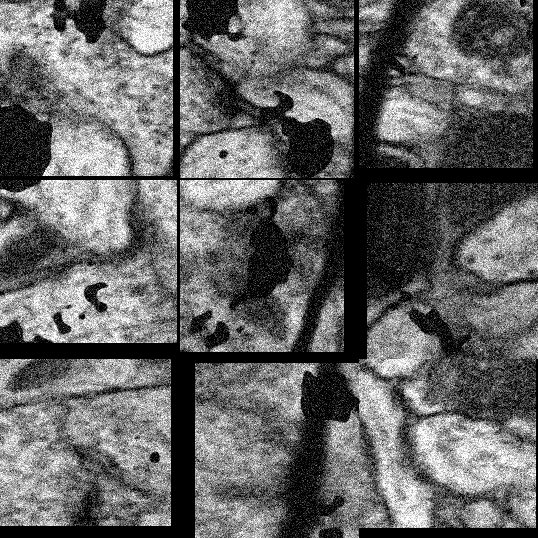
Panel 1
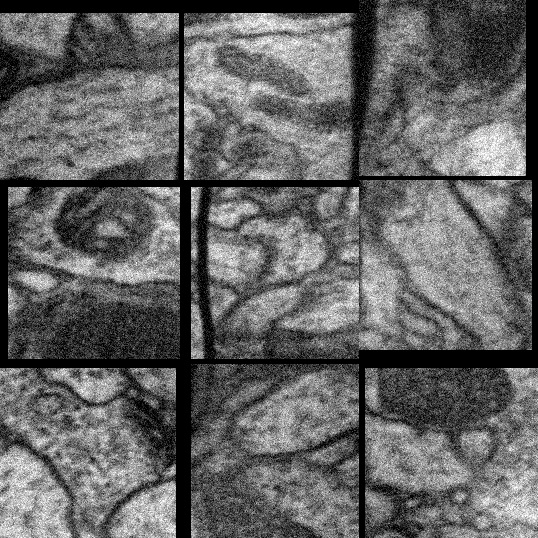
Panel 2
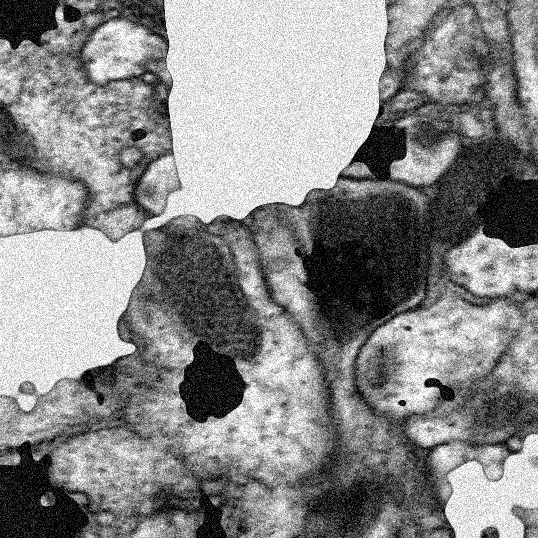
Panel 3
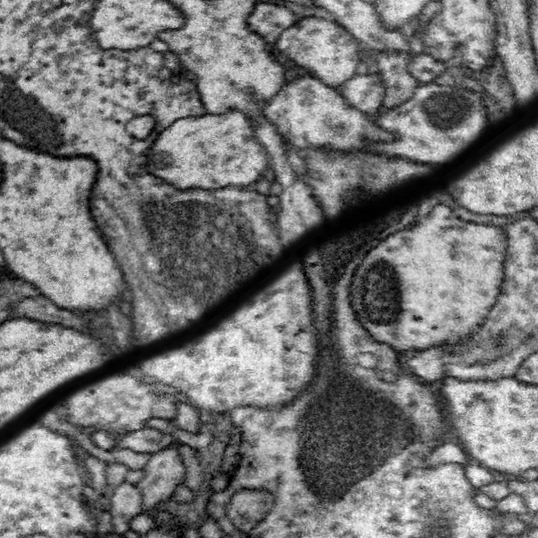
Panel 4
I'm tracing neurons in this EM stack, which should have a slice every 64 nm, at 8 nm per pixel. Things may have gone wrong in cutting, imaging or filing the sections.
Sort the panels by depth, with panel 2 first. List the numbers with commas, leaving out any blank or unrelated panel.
2, 1, 3, 4

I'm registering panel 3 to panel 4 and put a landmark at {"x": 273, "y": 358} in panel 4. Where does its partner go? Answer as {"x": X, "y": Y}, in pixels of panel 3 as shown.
{"x": 273, "y": 433}

